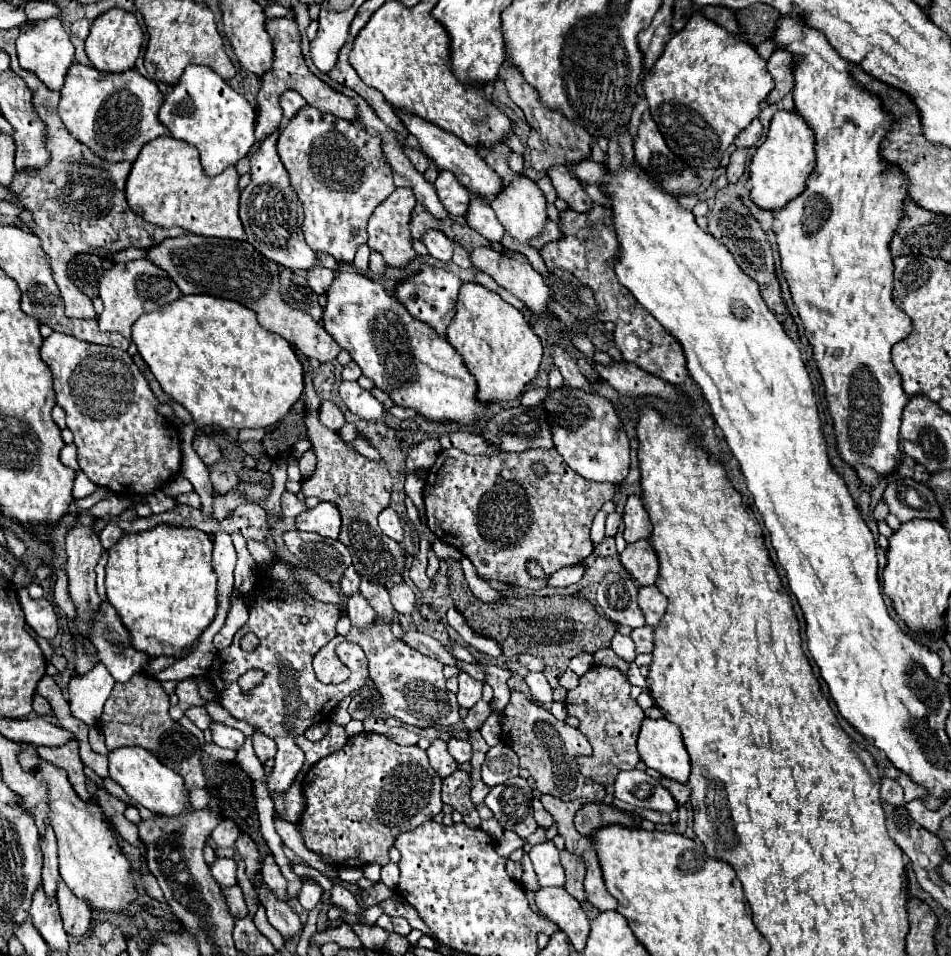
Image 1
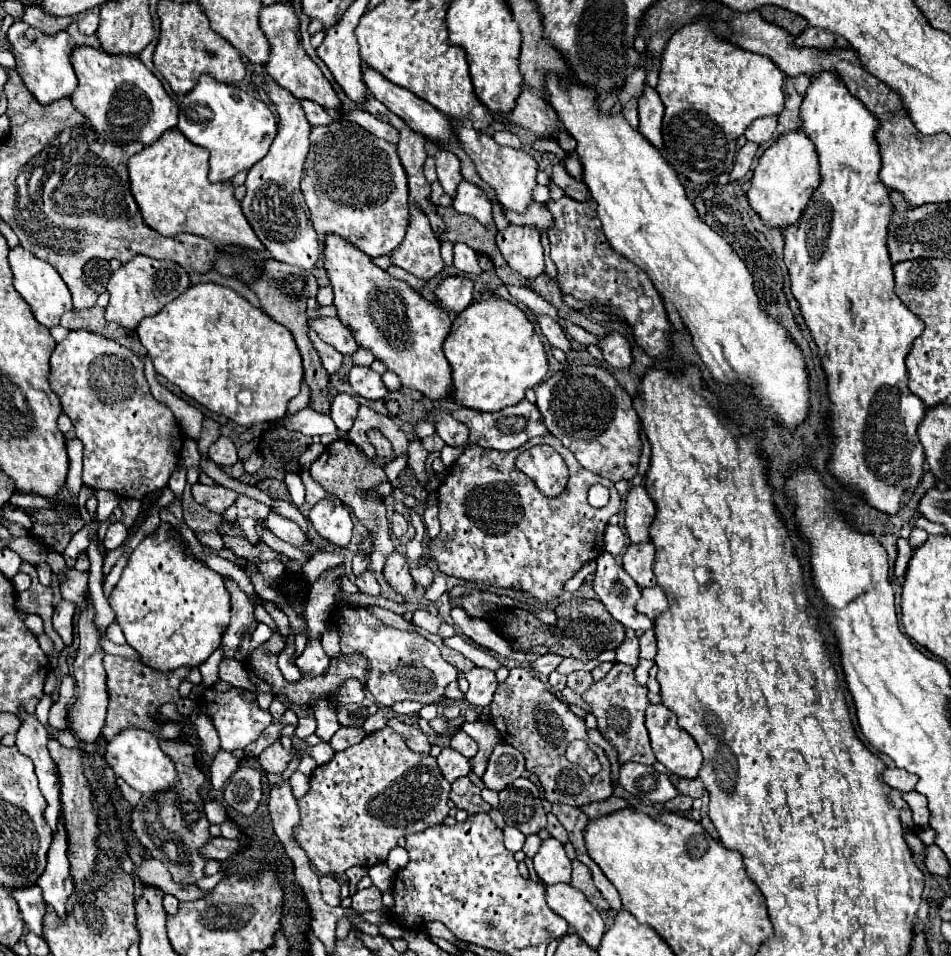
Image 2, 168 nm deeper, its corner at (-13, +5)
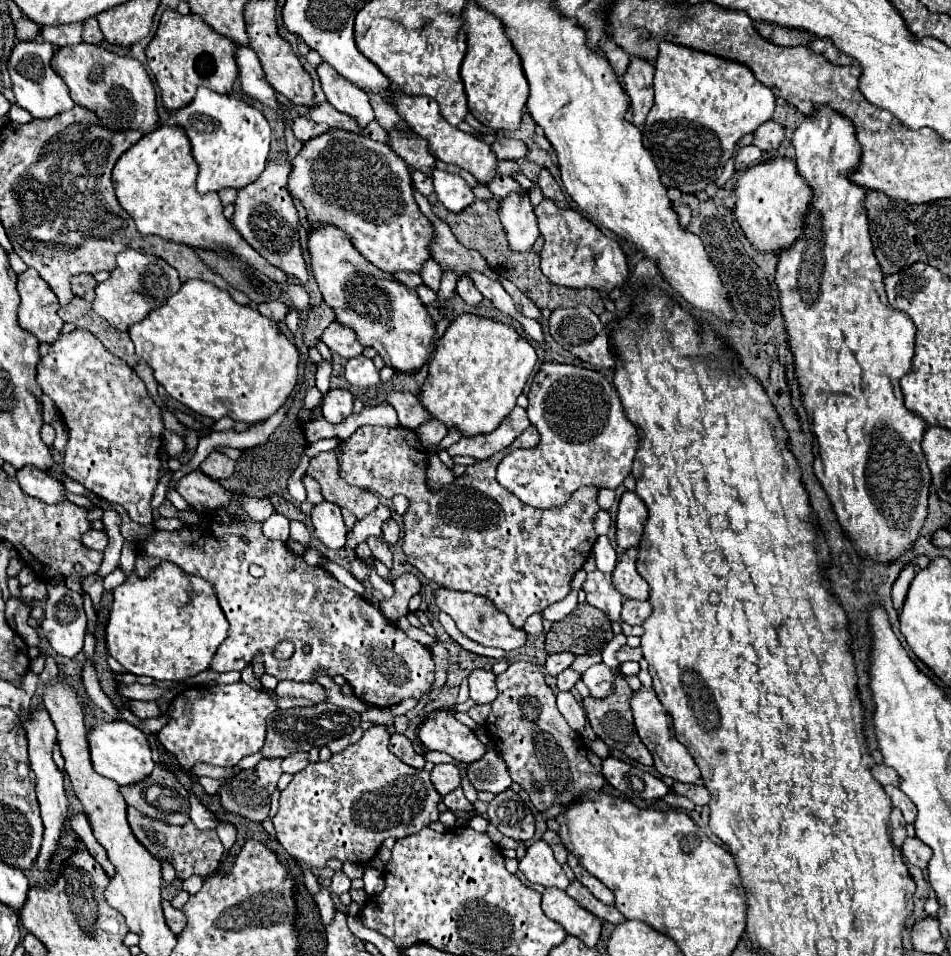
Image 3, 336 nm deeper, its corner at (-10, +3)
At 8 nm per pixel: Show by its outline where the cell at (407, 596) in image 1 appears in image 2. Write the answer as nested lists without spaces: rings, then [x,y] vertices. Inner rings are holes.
[[[394,550],[392,554],[386,556],[386,566],[384,566],[384,578],[388,580],[388,584],[402,596],[408,596],[416,590],[416,586],[412,586],[412,576],[410,576],[410,568],[408,568],[408,560],[404,554],[400,554],[398,550]]]

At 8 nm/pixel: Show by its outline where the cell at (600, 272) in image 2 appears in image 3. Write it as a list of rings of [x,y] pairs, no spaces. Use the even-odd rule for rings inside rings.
[[[545,198],[537,208],[535,216],[539,222],[539,232],[545,236],[545,246],[541,252],[541,270],[557,286],[565,288],[593,288],[609,294],[617,282],[629,278],[627,256],[619,242],[603,234],[593,222],[581,216],[577,210],[559,208],[553,200]]]

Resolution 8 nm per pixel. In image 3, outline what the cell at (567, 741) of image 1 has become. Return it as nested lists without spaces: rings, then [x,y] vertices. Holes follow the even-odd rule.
[[[531,662],[509,664],[509,668],[497,676],[497,690],[499,696],[491,704],[485,728],[507,762],[513,782],[527,790],[539,812],[553,804],[569,806],[585,792],[599,792],[603,788],[605,778],[591,766],[581,736],[571,730],[563,714],[557,710],[555,694],[545,684],[539,666]],[[535,784],[541,784],[543,788],[537,790]]]

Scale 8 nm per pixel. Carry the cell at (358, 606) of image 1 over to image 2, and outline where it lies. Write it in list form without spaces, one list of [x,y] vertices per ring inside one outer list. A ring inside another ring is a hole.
[[[366,570],[366,572],[360,574],[360,576],[356,576],[356,586],[358,586],[360,592],[364,592],[364,594],[372,594],[372,596],[378,596],[378,594],[380,594],[380,584],[378,584],[374,572],[370,572],[370,570]]]

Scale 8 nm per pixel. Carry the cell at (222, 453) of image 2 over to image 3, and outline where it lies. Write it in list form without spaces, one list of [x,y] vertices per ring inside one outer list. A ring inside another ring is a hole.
[[[213,450],[203,462],[201,462],[201,472],[211,476],[213,480],[221,480],[221,478],[229,478],[233,474],[233,468],[235,468],[235,462],[223,454],[223,452],[217,452]]]

